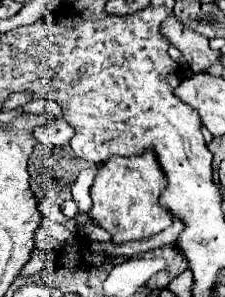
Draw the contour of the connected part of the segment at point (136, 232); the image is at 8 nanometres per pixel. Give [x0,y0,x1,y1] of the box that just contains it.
[88,150,172,244]

